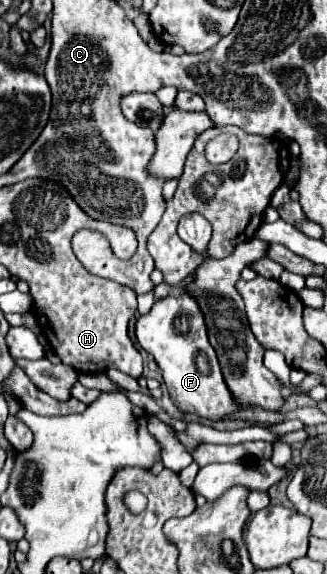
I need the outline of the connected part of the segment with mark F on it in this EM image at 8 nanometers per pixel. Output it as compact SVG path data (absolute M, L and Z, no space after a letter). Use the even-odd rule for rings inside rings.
M182 293L180 297L164 297L164 299L158 299L154 303L154 307L146 313L146 315L138 315L136 319L136 339L140 343L140 347L144 351L148 351L160 371L162 371L162 377L164 377L164 383L168 387L168 393L172 397L172 401L186 413L198 413L202 417L208 417L208 419L216 419L220 421L226 413L234 413L238 409L244 409L244 407L238 407L236 401L232 401L232 393L228 391L226 383L224 383L224 377L220 373L220 365L218 365L218 359L216 359L216 353L208 341L208 331L206 331L206 325L204 325L204 315L196 303L196 299L190 295L190 293ZM184 313L184 317L188 317L188 329L184 329L184 335L178 333L174 329L174 319Z

